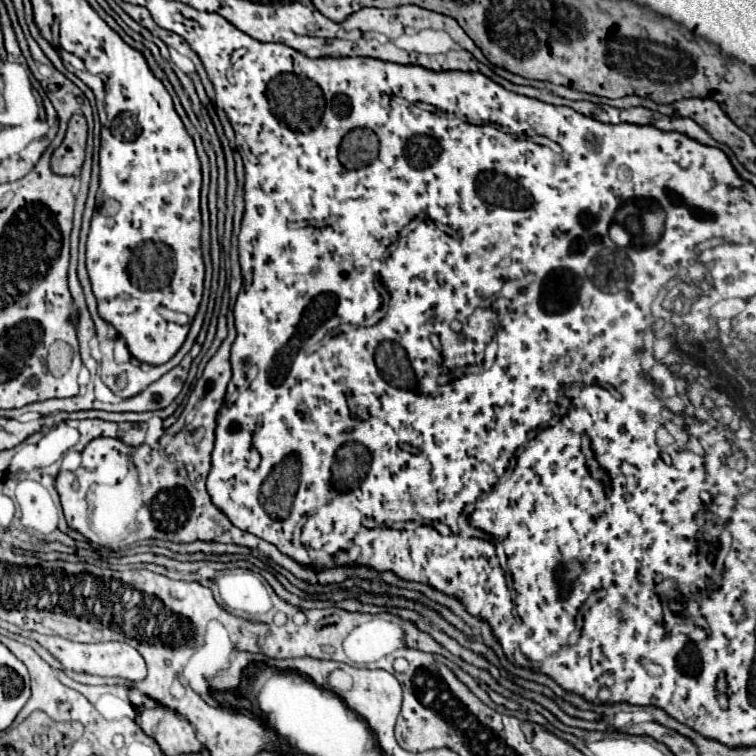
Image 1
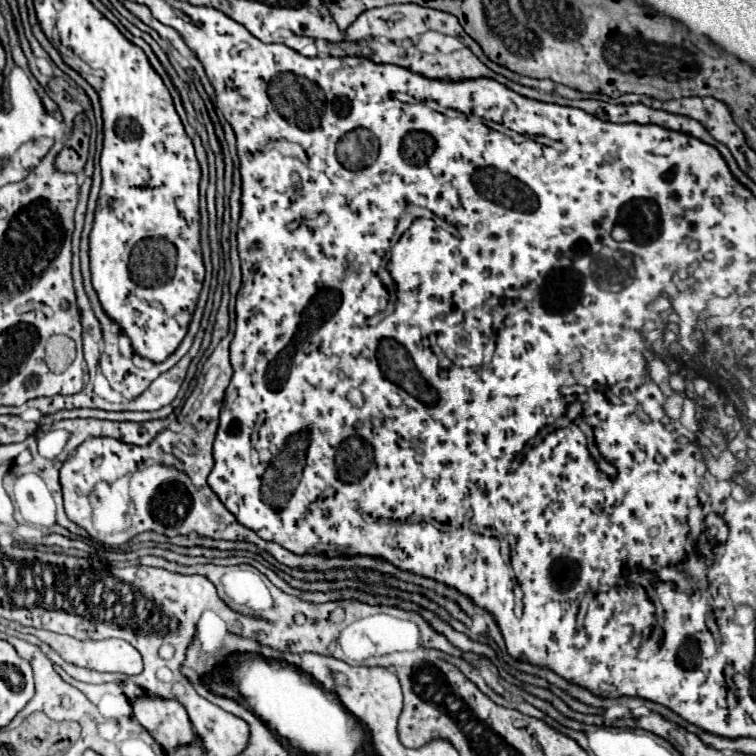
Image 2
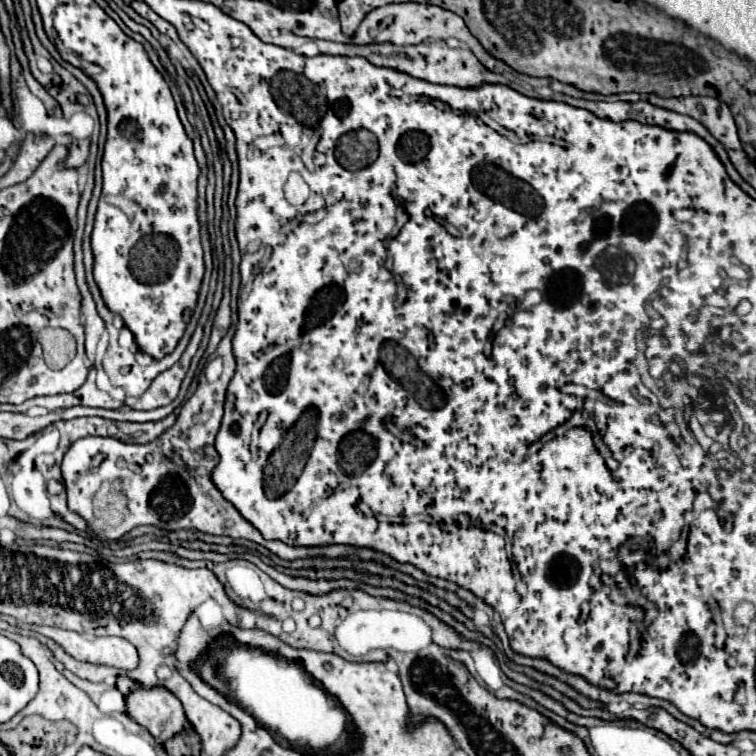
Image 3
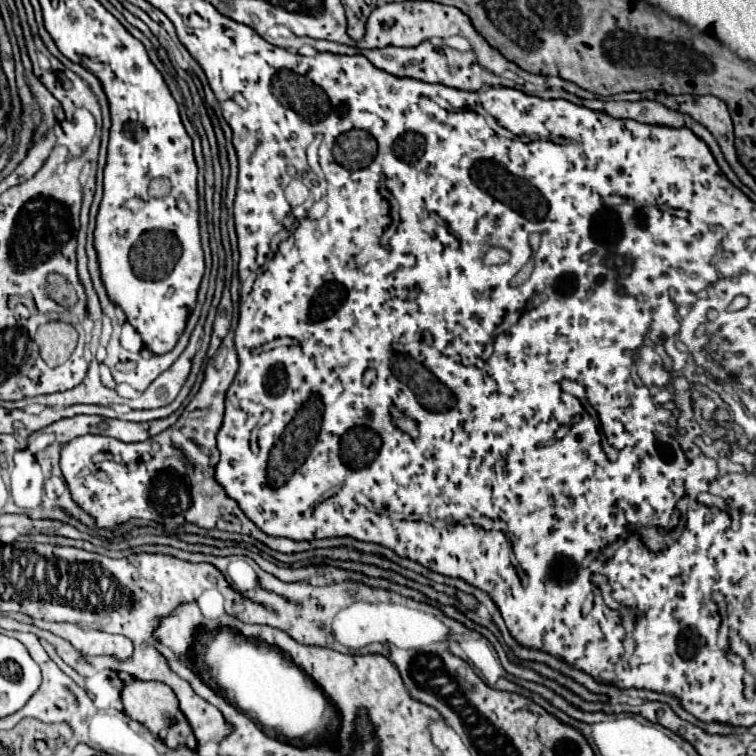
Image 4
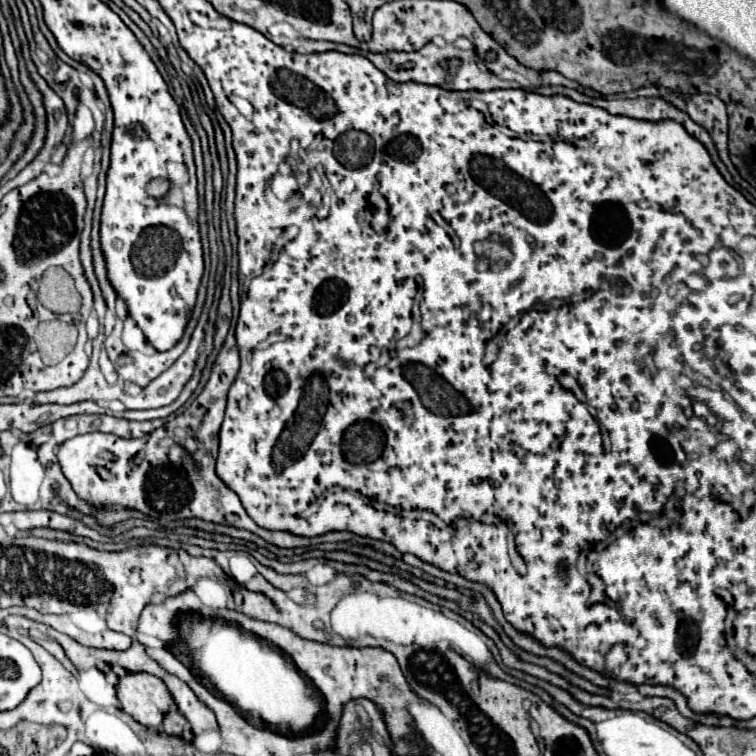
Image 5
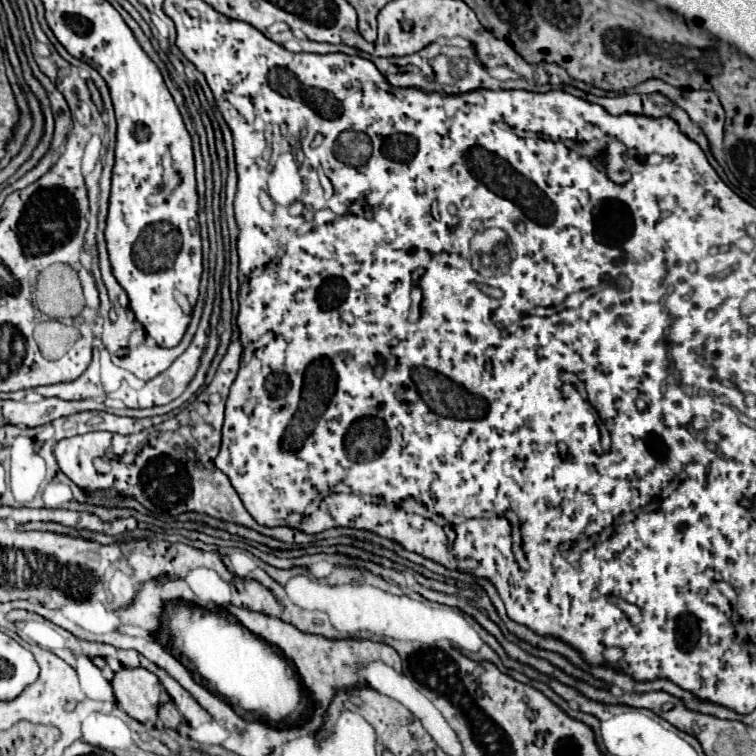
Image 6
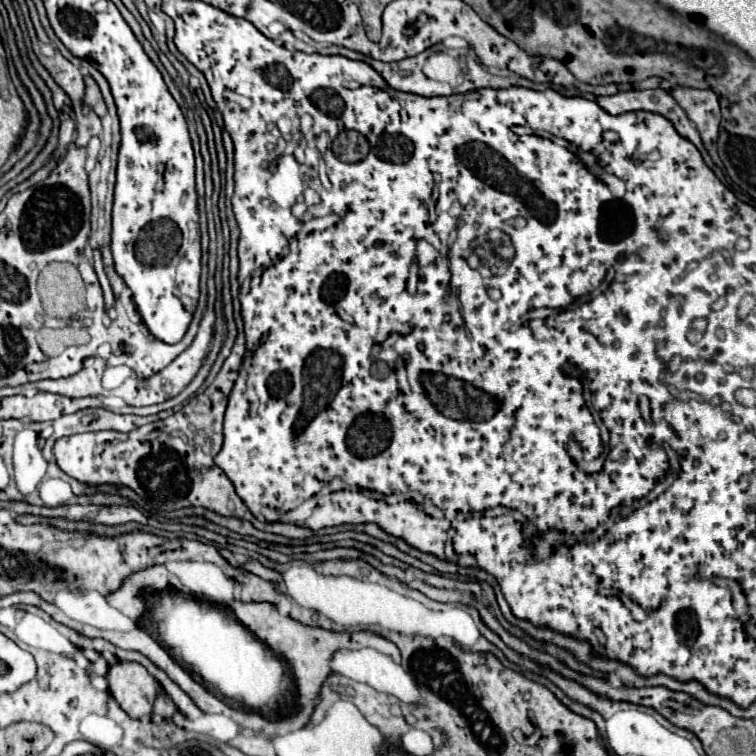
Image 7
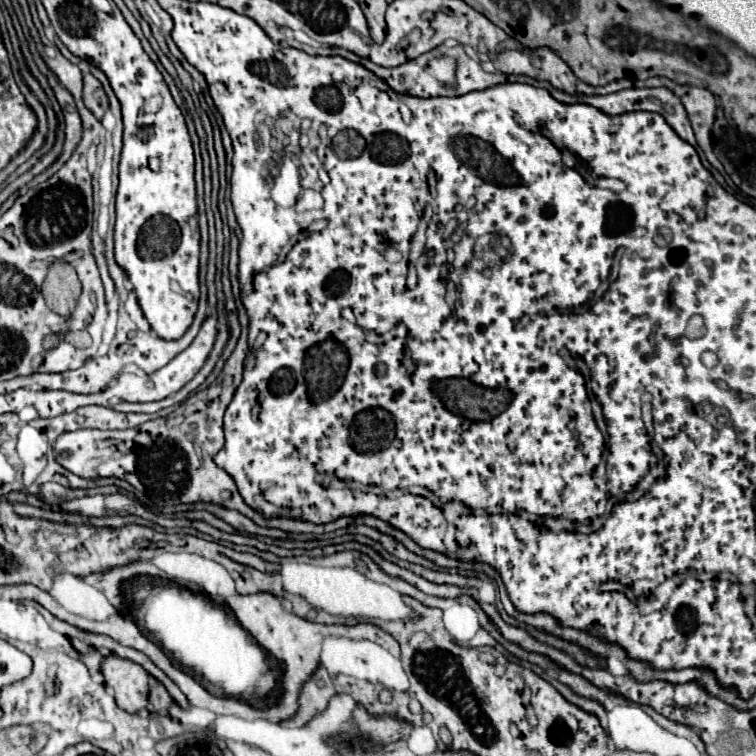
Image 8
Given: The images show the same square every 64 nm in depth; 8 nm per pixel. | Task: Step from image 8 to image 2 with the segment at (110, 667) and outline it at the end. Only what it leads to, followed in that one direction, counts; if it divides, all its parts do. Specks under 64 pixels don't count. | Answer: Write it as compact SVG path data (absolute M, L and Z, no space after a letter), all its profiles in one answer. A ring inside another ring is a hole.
M142 694L132 700L132 716L166 752L194 740L192 724L178 700Z

